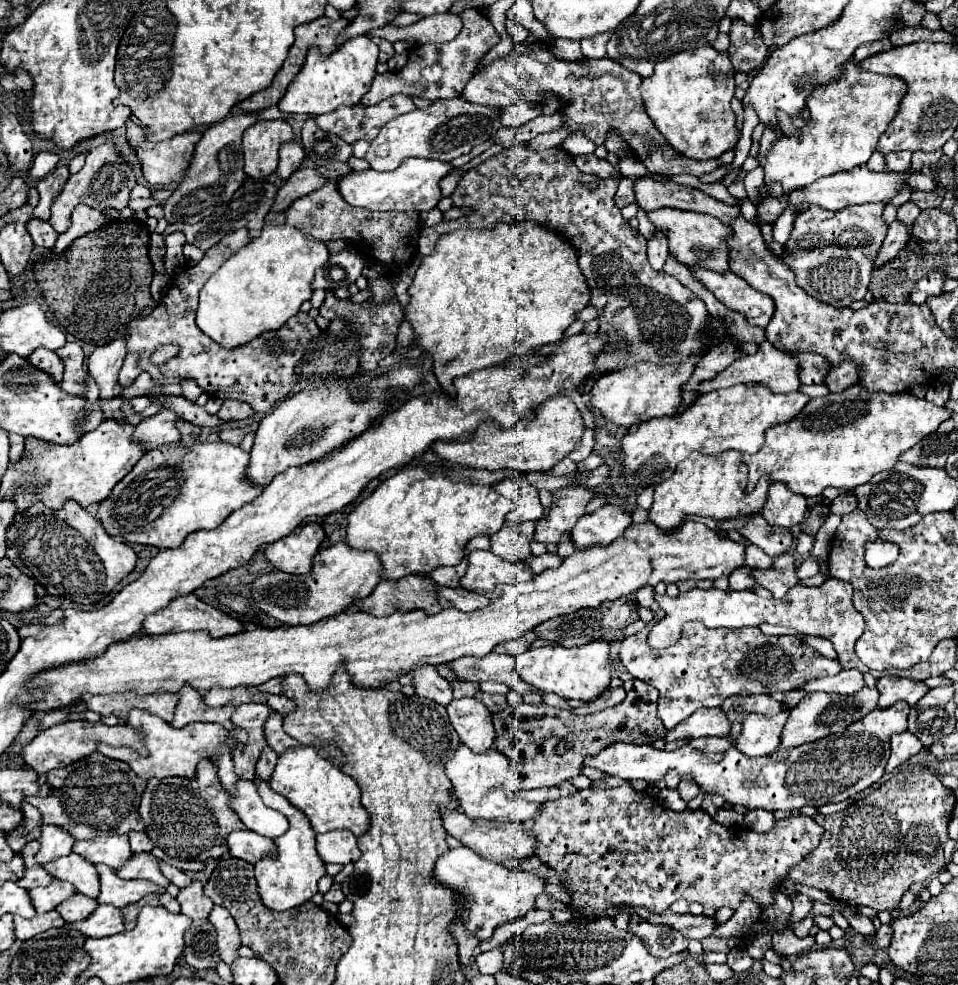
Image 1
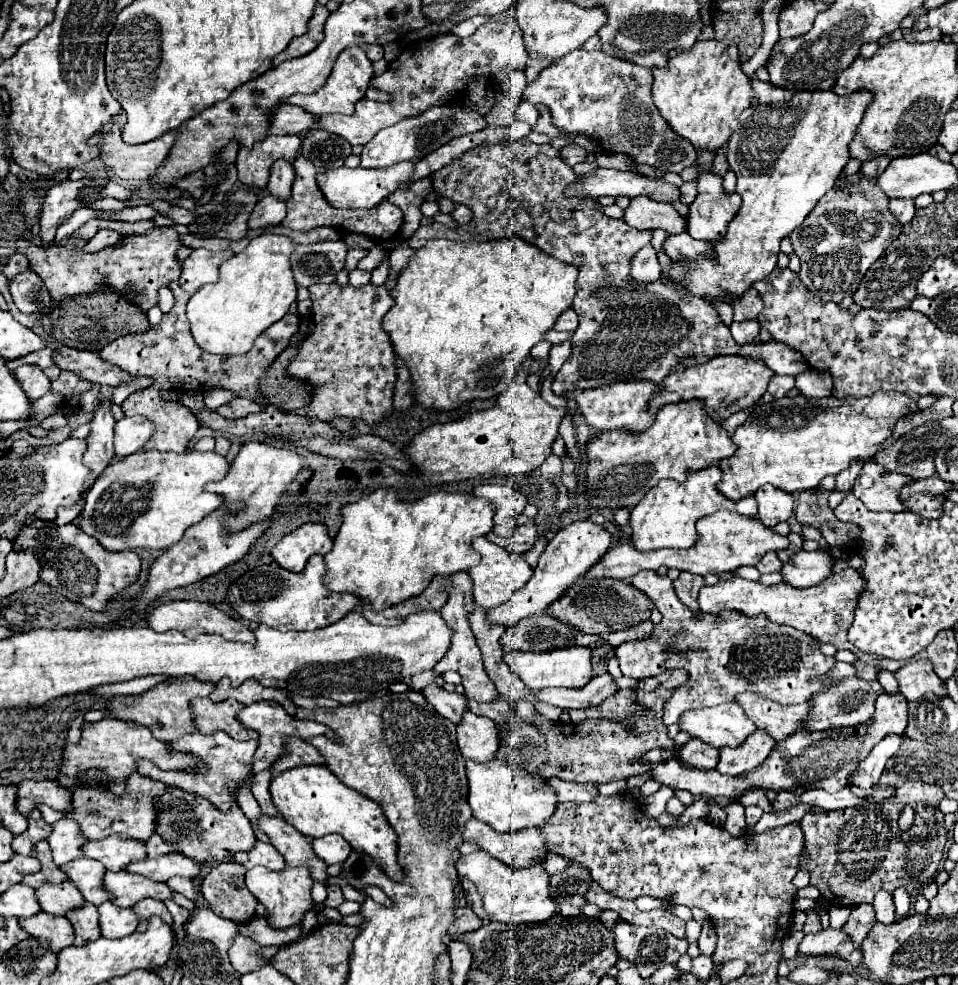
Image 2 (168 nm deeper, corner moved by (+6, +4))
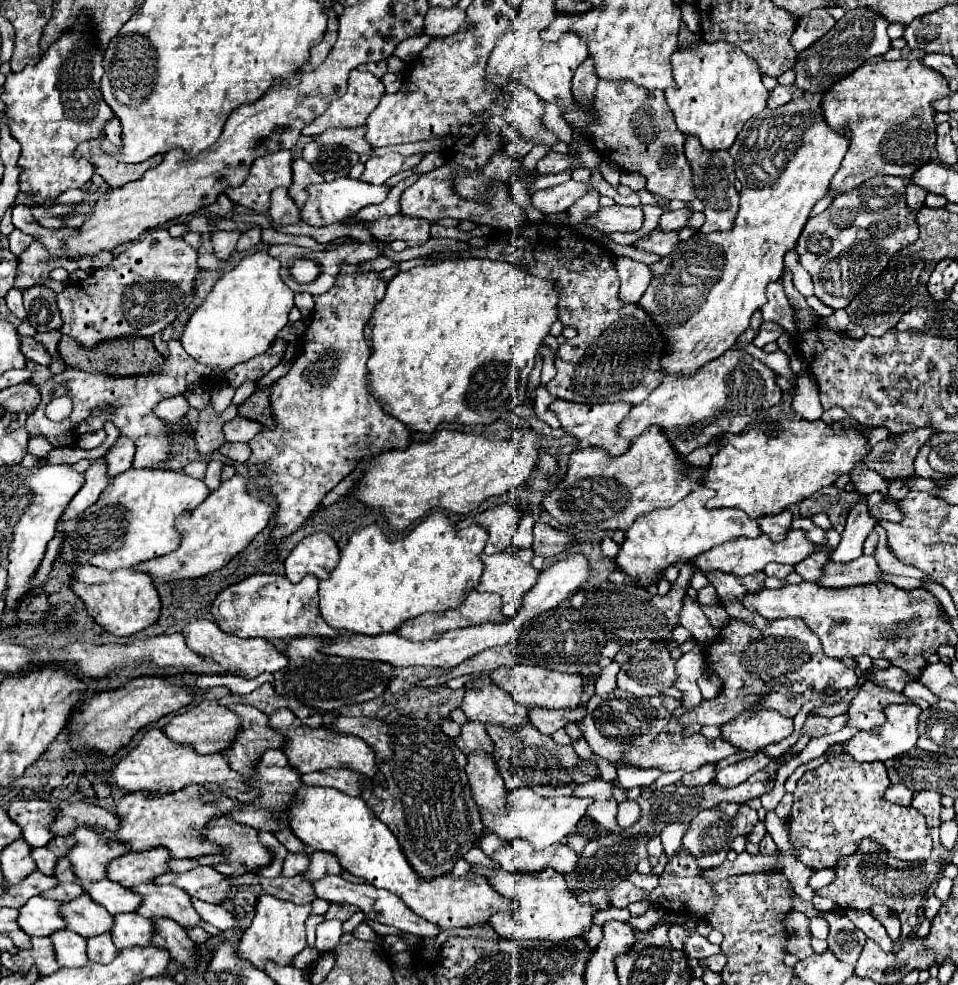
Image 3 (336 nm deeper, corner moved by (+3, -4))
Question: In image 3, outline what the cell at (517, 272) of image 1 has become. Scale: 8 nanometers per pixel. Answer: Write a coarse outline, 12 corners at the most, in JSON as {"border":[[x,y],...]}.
{"border":[[489,258],[399,272],[369,388],[415,432],[525,400],[555,280]]}

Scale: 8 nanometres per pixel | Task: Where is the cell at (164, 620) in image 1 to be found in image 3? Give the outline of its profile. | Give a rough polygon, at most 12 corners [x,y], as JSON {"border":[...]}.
{"border":[[207,618],[181,628],[193,652],[239,666],[245,678],[287,658],[263,638],[227,634]]}

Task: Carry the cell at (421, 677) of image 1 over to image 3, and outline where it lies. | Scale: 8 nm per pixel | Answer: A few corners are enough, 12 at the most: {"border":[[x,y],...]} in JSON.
{"border":[[481,722],[461,724],[457,746],[465,754],[473,750],[493,752],[493,742]]}

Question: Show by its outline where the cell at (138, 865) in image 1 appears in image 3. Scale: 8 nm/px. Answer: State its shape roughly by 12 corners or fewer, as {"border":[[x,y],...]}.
{"border":[[211,866],[165,872],[155,884],[173,884],[217,904],[231,884]]}

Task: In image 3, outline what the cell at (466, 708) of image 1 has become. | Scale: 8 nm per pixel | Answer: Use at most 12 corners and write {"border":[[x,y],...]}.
{"border":[[491,754],[467,756],[477,806],[503,810],[507,790]]}

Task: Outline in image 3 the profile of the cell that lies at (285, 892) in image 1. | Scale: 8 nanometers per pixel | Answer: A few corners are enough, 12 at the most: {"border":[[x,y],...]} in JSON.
{"border":[[257,896],[239,954],[259,968],[301,952],[311,904]]}

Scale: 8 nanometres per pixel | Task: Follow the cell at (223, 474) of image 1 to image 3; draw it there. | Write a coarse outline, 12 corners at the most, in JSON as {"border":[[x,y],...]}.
{"border":[[129,468],[65,524],[59,560],[119,570],[181,542],[211,490]]}

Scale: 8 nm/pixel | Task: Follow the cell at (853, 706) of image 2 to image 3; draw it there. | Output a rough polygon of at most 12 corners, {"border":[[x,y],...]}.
{"border":[[865,682],[847,710],[847,726],[873,730],[885,706],[909,704],[899,692]]}

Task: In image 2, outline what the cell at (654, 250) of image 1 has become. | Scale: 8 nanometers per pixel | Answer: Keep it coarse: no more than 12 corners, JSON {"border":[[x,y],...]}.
{"border":[[644,246],[630,262],[630,276],[650,284],[660,278],[656,250]]}

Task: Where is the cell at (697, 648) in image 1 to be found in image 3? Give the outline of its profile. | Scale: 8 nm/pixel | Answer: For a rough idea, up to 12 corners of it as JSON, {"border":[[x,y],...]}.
{"border":[[731,618],[705,664],[723,680],[679,718],[721,726],[755,706],[793,718],[857,686],[801,618]]}

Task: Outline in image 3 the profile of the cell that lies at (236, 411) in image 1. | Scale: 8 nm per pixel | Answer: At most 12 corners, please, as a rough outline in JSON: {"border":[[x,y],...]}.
{"border":[[243,416],[223,424],[227,442],[249,442],[263,426]]}

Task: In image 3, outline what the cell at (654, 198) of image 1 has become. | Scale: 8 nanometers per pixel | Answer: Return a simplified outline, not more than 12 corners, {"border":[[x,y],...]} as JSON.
{"border":[[575,182],[537,190],[533,206],[543,214],[567,212],[595,190],[593,182]]}

